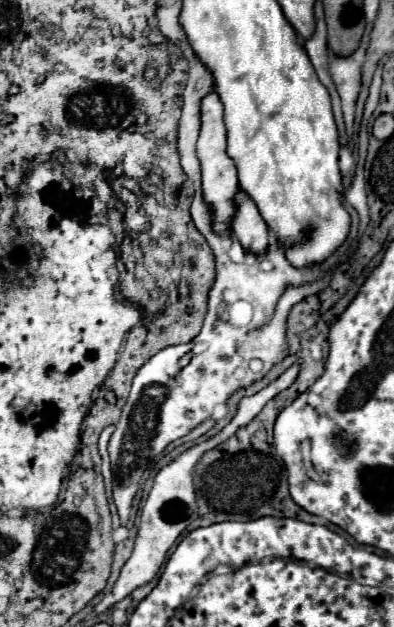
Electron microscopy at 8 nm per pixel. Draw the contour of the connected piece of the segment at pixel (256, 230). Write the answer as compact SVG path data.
M238 190L234 196L234 204L236 214L230 222L232 236L238 238L248 252L264 252L268 248L268 226L260 216L254 200L244 190Z

